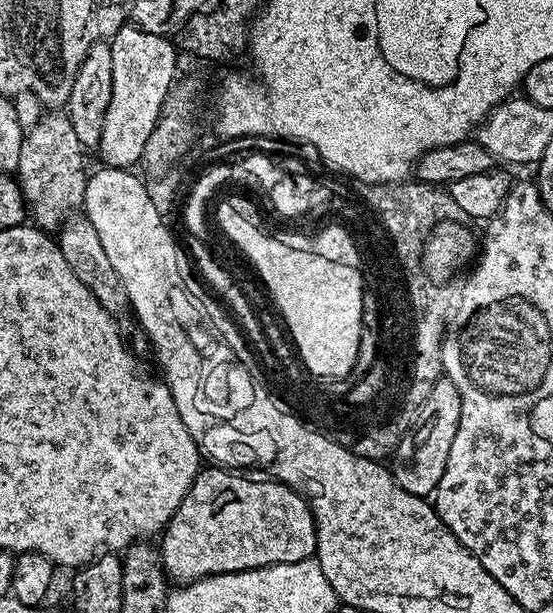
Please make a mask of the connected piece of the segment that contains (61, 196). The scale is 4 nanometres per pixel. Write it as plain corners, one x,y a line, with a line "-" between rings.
50,110
30,130
27,131
22,141
20,154
16,158
18,172
16,179
22,196
27,202
27,209
33,223
42,231
54,232
61,229
71,216
75,215
81,208
84,200
84,190
87,188
88,167
84,155
85,148
72,127
72,122
67,113
60,110

